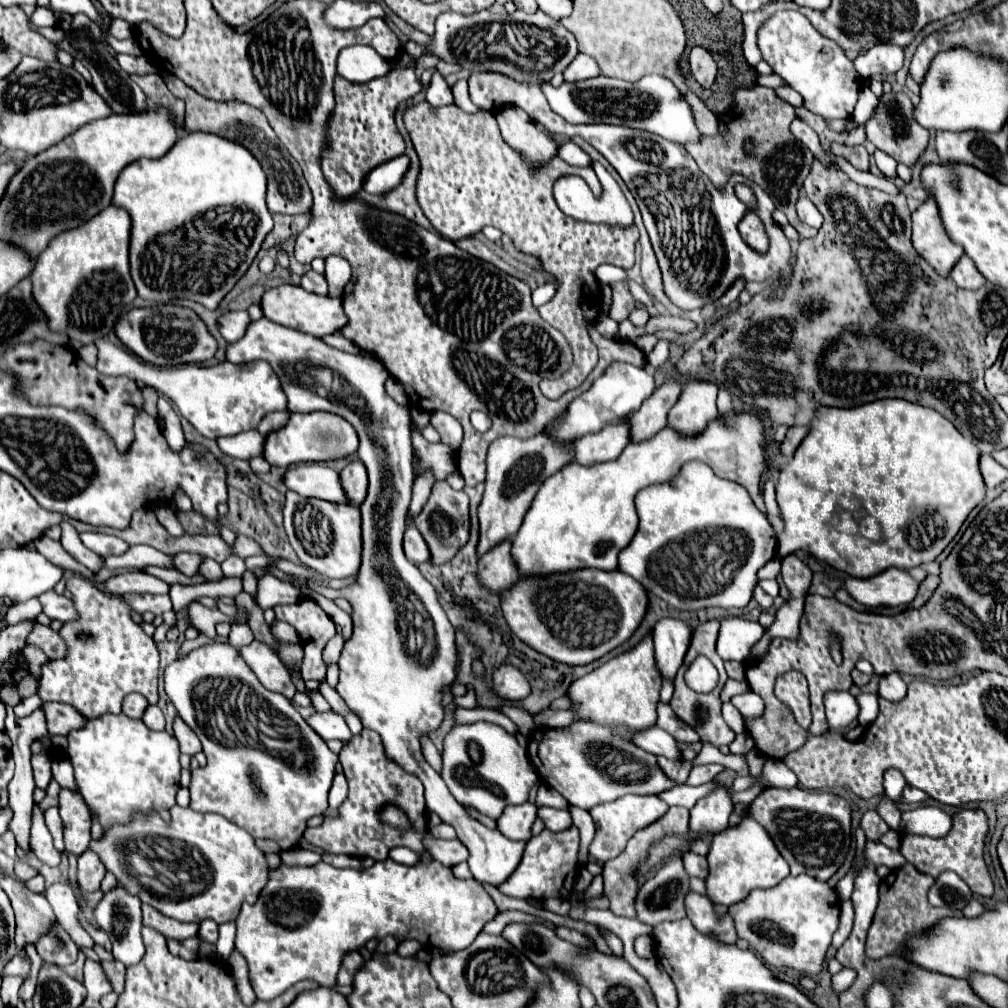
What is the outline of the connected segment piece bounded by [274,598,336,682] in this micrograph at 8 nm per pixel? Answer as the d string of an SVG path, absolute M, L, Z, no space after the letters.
M302 598L290 606L274 606L274 612L276 620L292 624L300 636L304 646L304 680L324 680L326 666L322 662L322 650L326 642L336 634L336 624L332 618L312 598Z

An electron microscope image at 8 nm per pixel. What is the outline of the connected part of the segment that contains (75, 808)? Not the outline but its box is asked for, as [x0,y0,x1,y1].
[60,790,92,854]

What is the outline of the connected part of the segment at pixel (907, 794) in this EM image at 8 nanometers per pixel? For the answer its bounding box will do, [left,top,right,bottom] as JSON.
[904,786,930,804]

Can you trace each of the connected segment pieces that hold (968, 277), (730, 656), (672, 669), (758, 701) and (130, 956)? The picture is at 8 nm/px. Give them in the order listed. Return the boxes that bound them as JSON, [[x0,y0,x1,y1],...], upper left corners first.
[[950,256,986,290],[718,618,764,662],[652,618,692,680],[730,692,764,720],[94,882,144,966]]

